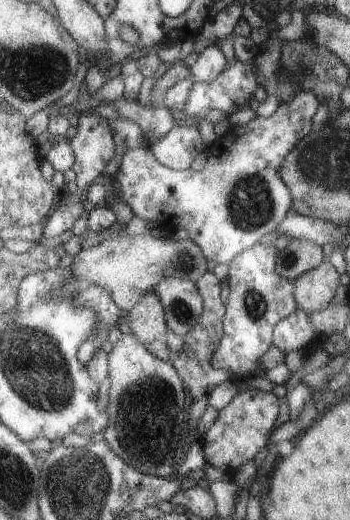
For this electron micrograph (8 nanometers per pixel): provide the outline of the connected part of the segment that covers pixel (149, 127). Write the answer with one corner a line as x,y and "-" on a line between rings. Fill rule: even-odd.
123,96
120,99
115,99
111,104
120,119
137,124
149,144
168,135
177,123
173,120
173,111
164,104
144,106
138,102
129,102

